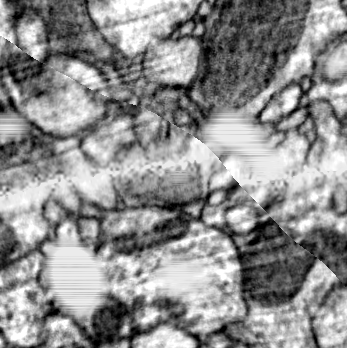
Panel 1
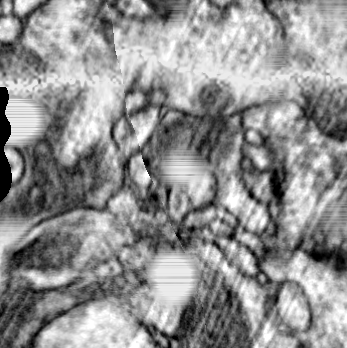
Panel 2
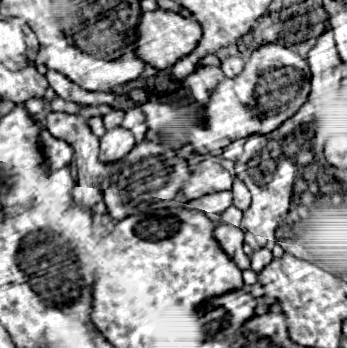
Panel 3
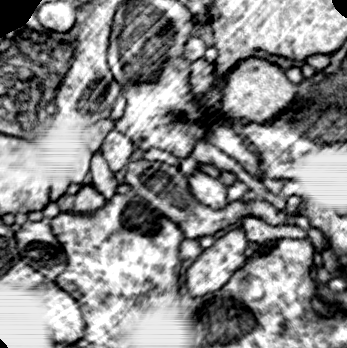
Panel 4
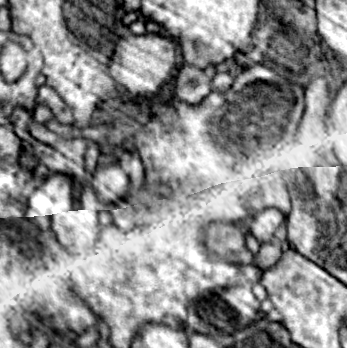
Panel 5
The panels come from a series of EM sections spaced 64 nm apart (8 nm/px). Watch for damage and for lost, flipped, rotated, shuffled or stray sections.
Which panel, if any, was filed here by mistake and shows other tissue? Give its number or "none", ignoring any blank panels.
none

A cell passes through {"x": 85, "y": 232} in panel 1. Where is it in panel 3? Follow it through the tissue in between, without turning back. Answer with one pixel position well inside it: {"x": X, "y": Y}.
{"x": 232, "y": 237}

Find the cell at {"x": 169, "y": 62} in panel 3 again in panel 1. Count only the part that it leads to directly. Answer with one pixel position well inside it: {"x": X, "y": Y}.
{"x": 174, "y": 62}

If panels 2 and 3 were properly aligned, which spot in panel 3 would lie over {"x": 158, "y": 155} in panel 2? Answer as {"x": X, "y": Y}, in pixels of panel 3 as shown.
{"x": 177, "y": 160}

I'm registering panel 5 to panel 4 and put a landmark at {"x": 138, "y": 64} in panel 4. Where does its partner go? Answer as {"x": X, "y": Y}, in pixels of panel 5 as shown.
{"x": 247, "y": 130}

